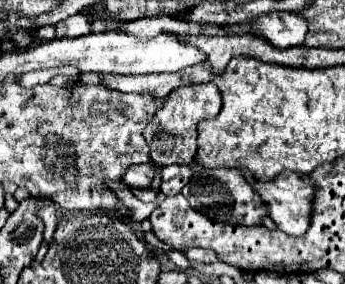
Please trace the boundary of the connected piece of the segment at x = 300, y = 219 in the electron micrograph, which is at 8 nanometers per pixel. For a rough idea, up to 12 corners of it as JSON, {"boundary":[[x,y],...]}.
{"boundary":[[283,172],[253,190],[279,230],[309,228],[313,184]]}

